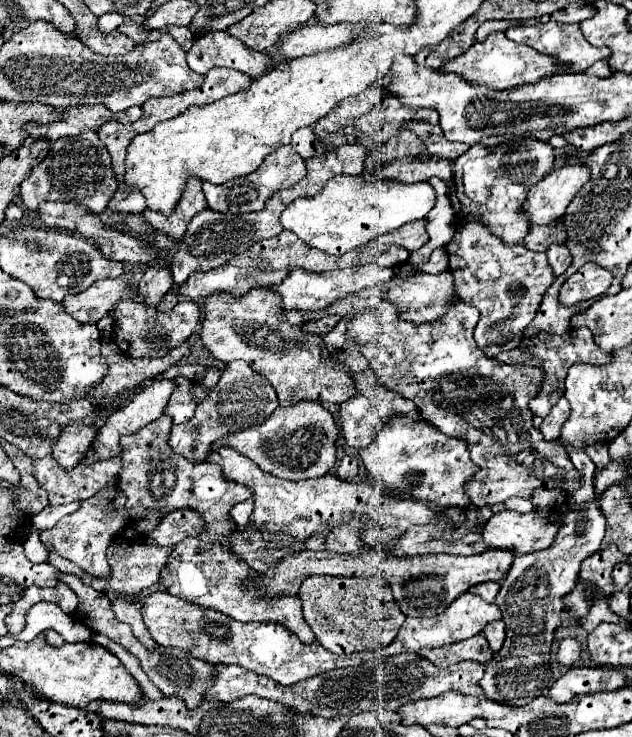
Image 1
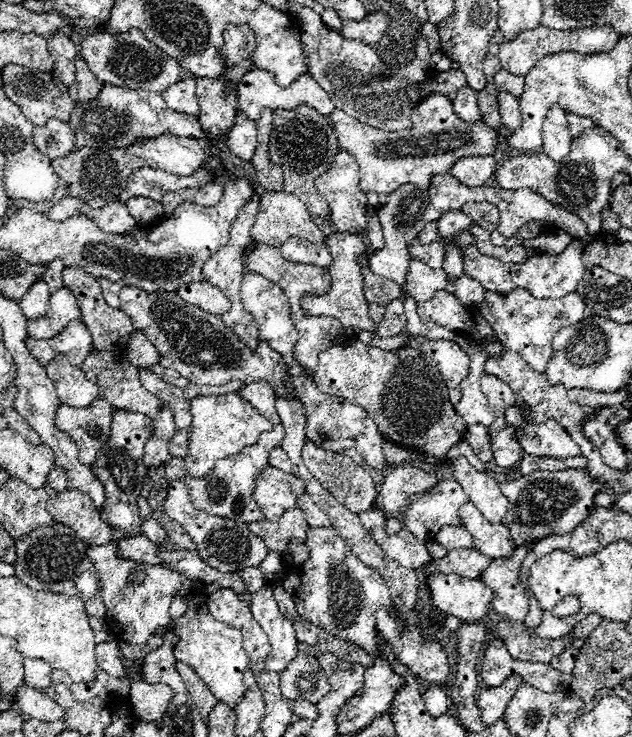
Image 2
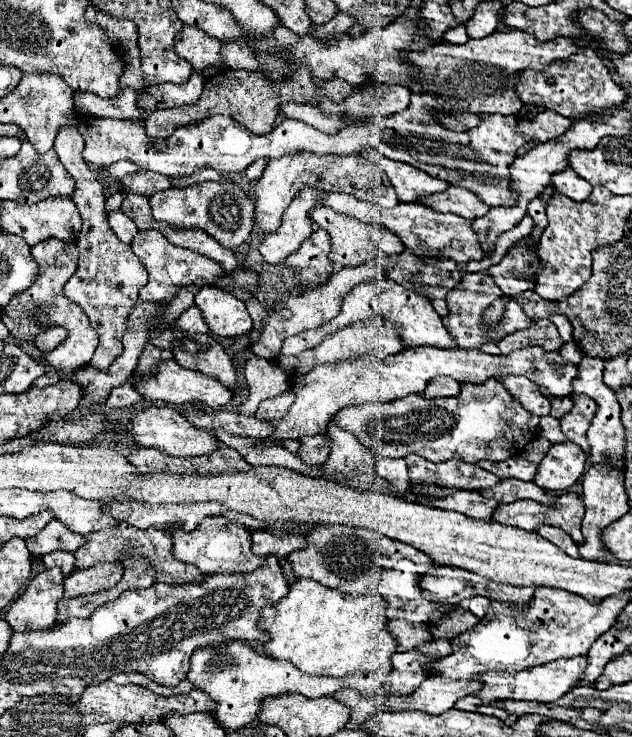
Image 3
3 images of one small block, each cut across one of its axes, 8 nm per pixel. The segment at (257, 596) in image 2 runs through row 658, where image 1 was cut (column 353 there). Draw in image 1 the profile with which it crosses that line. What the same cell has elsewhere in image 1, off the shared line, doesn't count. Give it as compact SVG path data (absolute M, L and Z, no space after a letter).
M364 264L364 266L350 266L350 268L324 272L324 274L314 274L314 272L308 272L304 268L294 268L280 284L268 286L268 290L280 296L282 308L286 308L286 310L318 312L318 310L328 308L328 304L332 304L340 296L360 292L362 288L368 288L374 284L380 284L380 266L378 264Z

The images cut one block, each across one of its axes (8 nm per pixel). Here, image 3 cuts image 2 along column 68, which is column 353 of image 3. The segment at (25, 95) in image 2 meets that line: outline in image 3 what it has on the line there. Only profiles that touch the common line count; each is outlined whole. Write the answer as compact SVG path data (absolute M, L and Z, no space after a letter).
M378 84L378 86L364 86L364 90L356 92L354 96L346 98L340 104L332 104L328 100L320 102L318 108L324 110L324 114L346 114L350 118L358 116L390 116L394 112L404 110L410 104L410 88L408 86L388 86L388 84Z

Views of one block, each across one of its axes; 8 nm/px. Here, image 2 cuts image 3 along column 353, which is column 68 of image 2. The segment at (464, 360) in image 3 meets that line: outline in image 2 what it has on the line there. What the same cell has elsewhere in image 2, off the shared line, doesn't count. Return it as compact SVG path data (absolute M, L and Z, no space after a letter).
M56 356L48 366L46 372L50 374L58 398L62 404L84 408L90 406L92 400L98 396L98 386L90 382L84 372L68 362L66 356Z

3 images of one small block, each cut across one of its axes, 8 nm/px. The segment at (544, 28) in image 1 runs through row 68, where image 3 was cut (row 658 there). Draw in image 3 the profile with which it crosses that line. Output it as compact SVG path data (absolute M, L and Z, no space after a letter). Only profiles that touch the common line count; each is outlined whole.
M576 656L576 658L560 658L542 666L534 666L528 670L522 670L518 674L506 674L506 672L486 672L480 674L478 680L482 682L482 688L462 700L458 700L454 706L460 710L468 710L468 712L476 712L478 706L484 704L492 704L494 700L524 700L524 702L556 702L558 698L562 698L576 680L580 680L582 672L586 670L588 660L586 656Z

